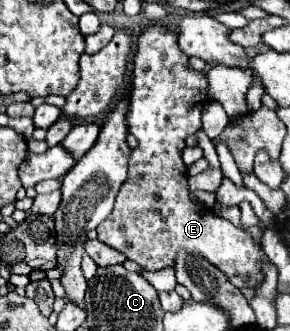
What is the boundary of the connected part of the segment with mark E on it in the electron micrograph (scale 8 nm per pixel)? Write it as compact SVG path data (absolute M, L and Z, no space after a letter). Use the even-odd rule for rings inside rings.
M150 23L148 29L138 39L138 53L134 57L134 81L132 81L132 93L130 93L130 109L128 109L128 131L134 133L138 139L138 147L130 153L130 169L128 179L122 183L114 211L108 215L104 223L98 225L98 239L112 249L126 255L126 259L136 261L142 269L156 271L168 265L174 265L174 259L180 251L186 251L188 255L198 255L206 261L210 261L220 271L228 271L228 281L236 287L254 287L262 277L262 259L266 259L260 245L252 241L248 233L234 227L230 221L214 215L210 209L192 203L188 199L188 187L186 187L186 165L182 161L182 149L186 147L184 141L194 135L196 129L200 129L202 121L202 109L208 103L204 97L206 79L204 73L188 71L186 69L188 57L178 49L176 33L164 29L158 23Z

